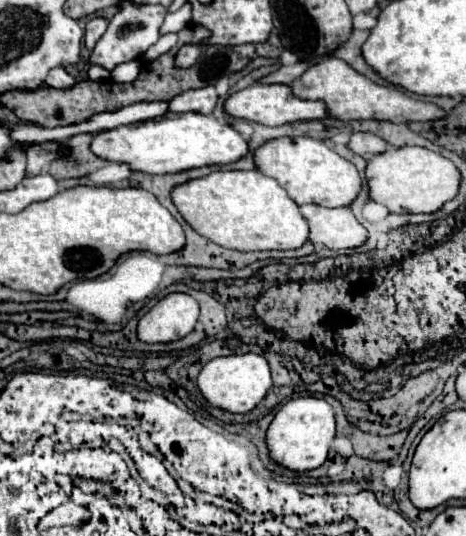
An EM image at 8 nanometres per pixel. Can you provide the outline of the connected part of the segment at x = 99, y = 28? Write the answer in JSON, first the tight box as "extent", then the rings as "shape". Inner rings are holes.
{"extent":[84,18,108,50],"shape":[[[92,18],[86,24],[86,38],[84,38],[84,42],[86,42],[88,50],[92,50],[96,46],[96,42],[106,32],[106,28],[108,28],[108,20],[104,20],[104,18]]]}

